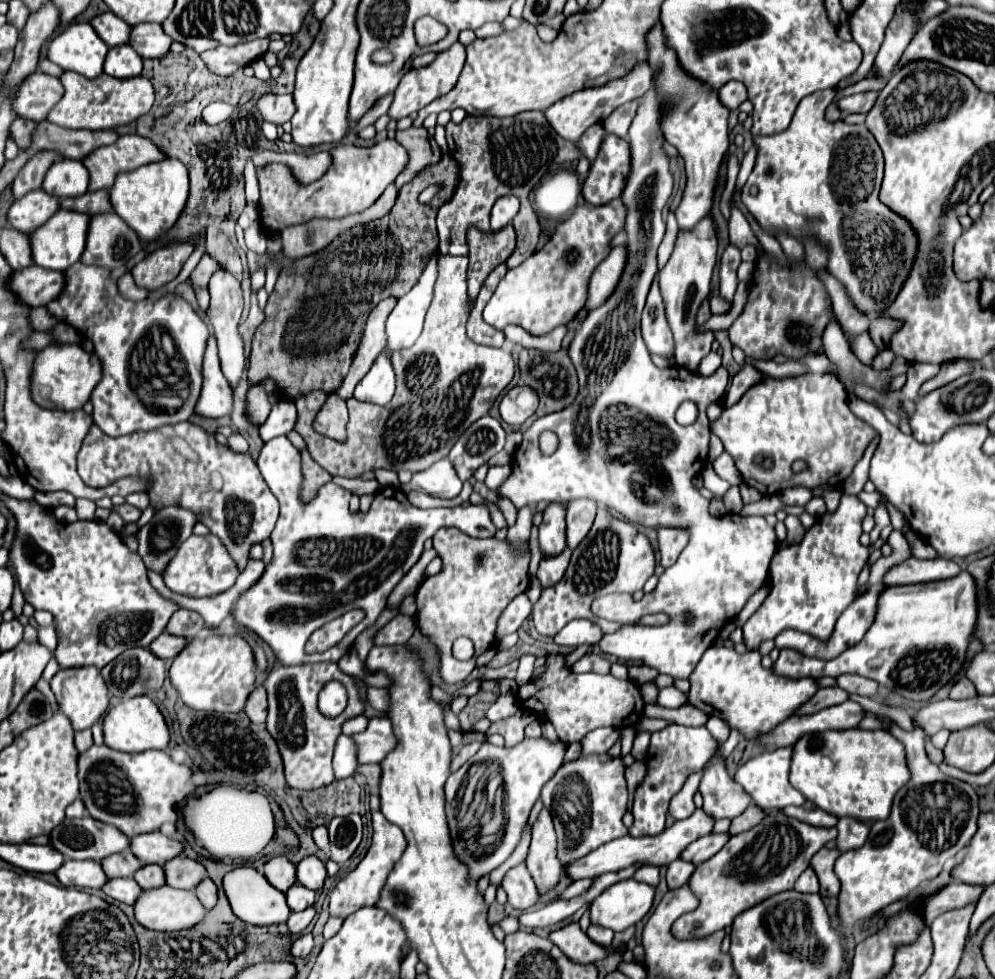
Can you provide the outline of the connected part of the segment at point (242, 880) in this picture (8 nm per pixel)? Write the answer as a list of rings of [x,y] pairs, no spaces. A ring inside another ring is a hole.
[[[237,867],[233,871],[229,871],[223,877],[223,889],[225,895],[229,899],[229,905],[233,909],[233,913],[251,925],[277,925],[277,923],[285,923],[291,909],[287,907],[285,895],[281,891],[277,891],[267,879],[265,875],[261,875],[257,869],[253,867]]]

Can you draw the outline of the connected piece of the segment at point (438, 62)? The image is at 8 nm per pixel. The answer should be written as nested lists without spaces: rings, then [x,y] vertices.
[[[455,43],[449,49],[441,51],[437,55],[437,59],[433,63],[429,63],[427,67],[412,68],[407,71],[403,75],[399,87],[395,89],[395,99],[393,99],[393,105],[389,109],[389,117],[391,119],[409,117],[411,113],[417,113],[419,109],[423,109],[425,105],[429,105],[433,99],[449,93],[449,89],[453,89],[455,83],[457,83],[457,77],[459,77],[461,69],[463,69],[463,63],[465,63],[465,47],[461,43]]]

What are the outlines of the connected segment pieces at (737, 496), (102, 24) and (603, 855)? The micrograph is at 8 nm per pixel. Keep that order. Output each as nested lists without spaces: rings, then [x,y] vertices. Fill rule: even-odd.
[[[739,485],[731,487],[725,495],[723,495],[723,505],[729,513],[739,513],[743,509],[743,501],[741,501],[741,493],[739,493]]]
[[[111,11],[107,13],[99,13],[95,15],[91,21],[91,27],[95,29],[95,33],[109,45],[123,45],[129,41],[129,31],[131,27],[125,21],[119,21],[119,17],[115,17]]]
[[[697,809],[689,819],[683,819],[683,821],[675,821],[671,827],[667,827],[661,835],[655,835],[655,837],[631,837],[631,835],[625,835],[621,839],[615,839],[615,841],[609,841],[605,845],[601,845],[599,849],[591,851],[587,857],[581,857],[579,861],[573,861],[571,865],[567,865],[565,869],[565,875],[573,881],[579,881],[579,879],[595,879],[603,873],[609,873],[609,871],[619,871],[619,869],[625,869],[633,863],[647,863],[647,865],[669,865],[671,861],[679,859],[681,851],[693,843],[695,839],[703,837],[703,835],[709,835],[711,829],[713,829],[713,819],[707,817],[701,809]]]

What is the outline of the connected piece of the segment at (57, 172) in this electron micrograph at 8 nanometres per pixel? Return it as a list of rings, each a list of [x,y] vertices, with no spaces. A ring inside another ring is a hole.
[[[59,159],[55,161],[43,179],[43,189],[55,197],[79,197],[87,191],[89,173],[81,161]]]

